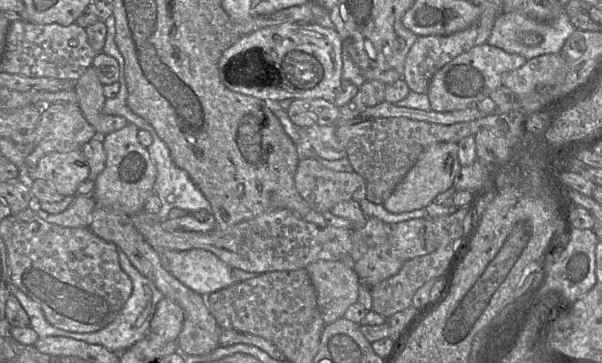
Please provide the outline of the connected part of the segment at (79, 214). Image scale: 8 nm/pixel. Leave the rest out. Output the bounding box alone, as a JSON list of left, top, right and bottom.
[30,195,96,228]

